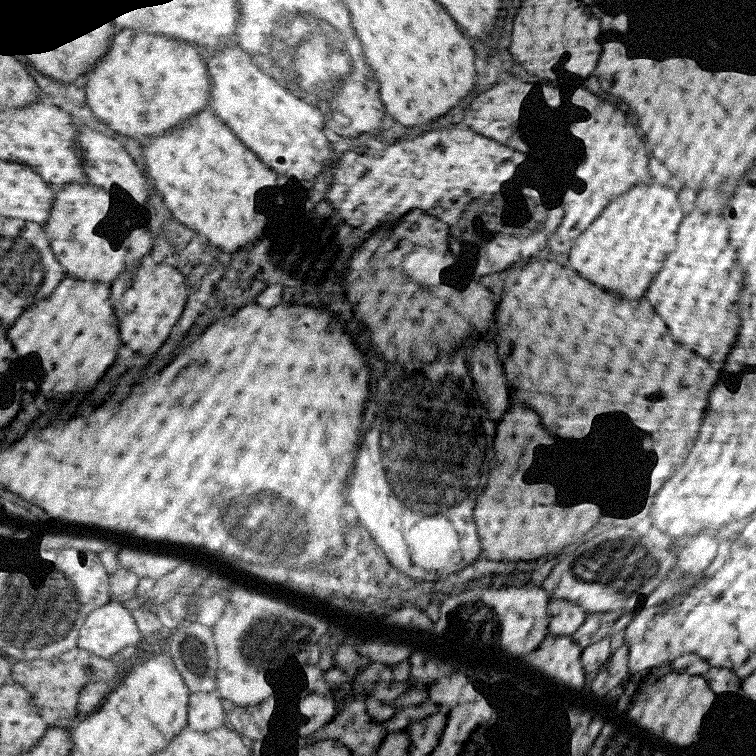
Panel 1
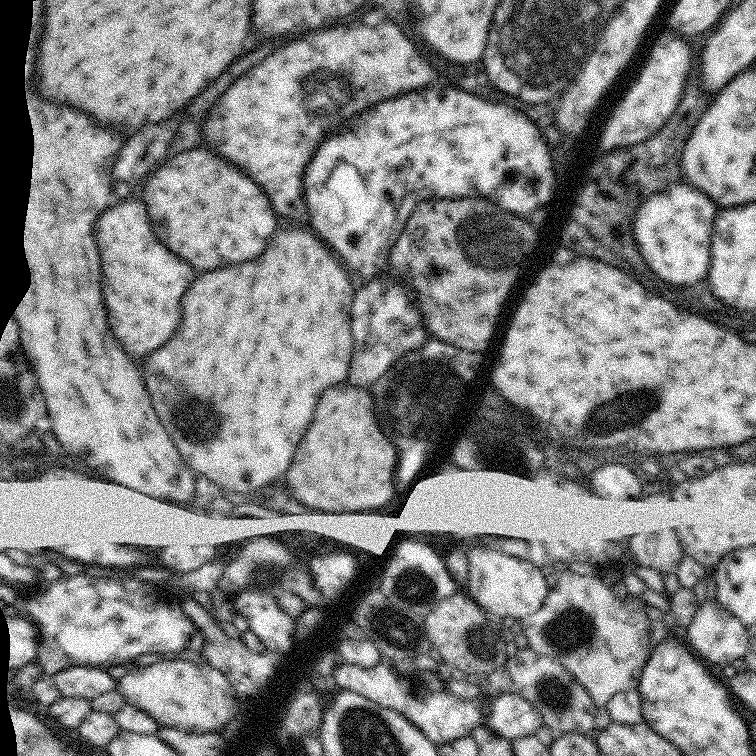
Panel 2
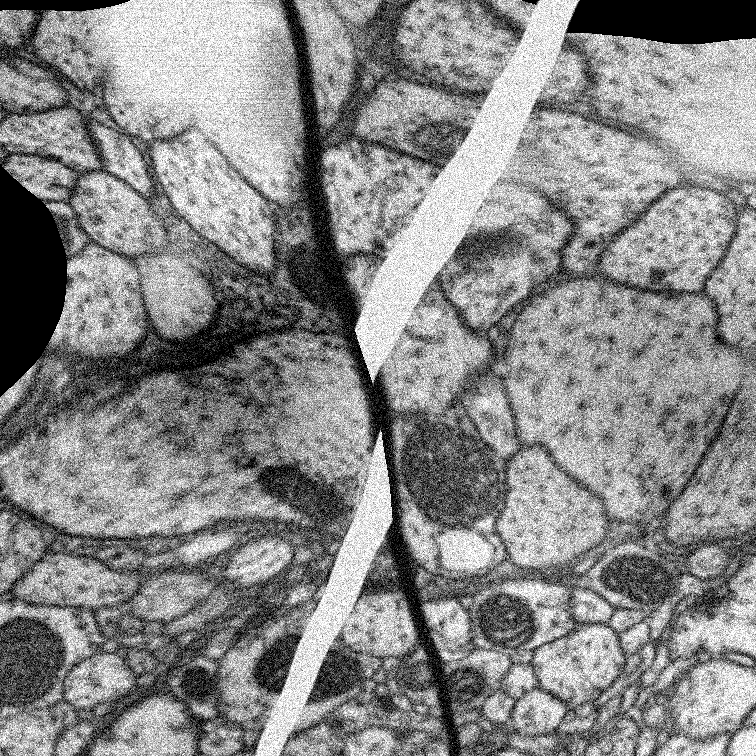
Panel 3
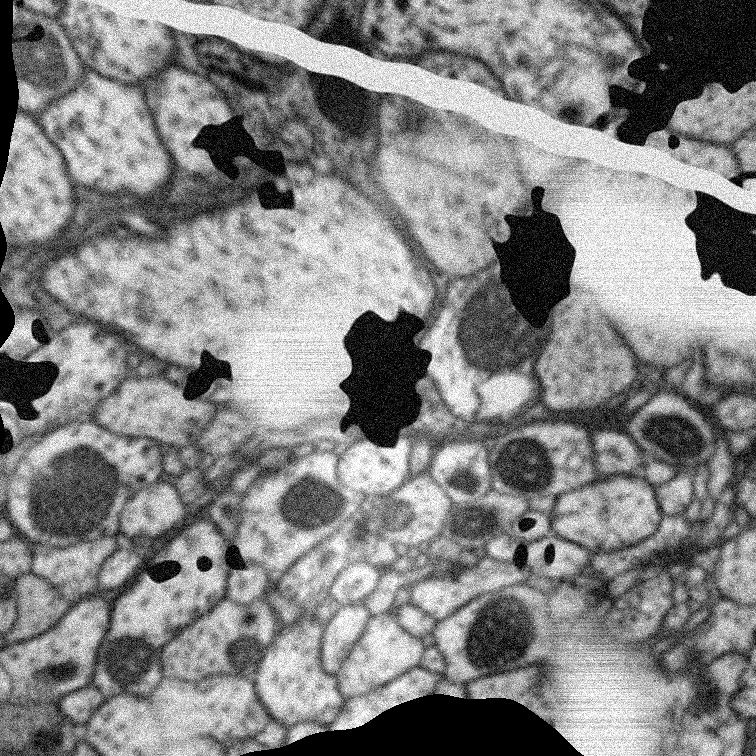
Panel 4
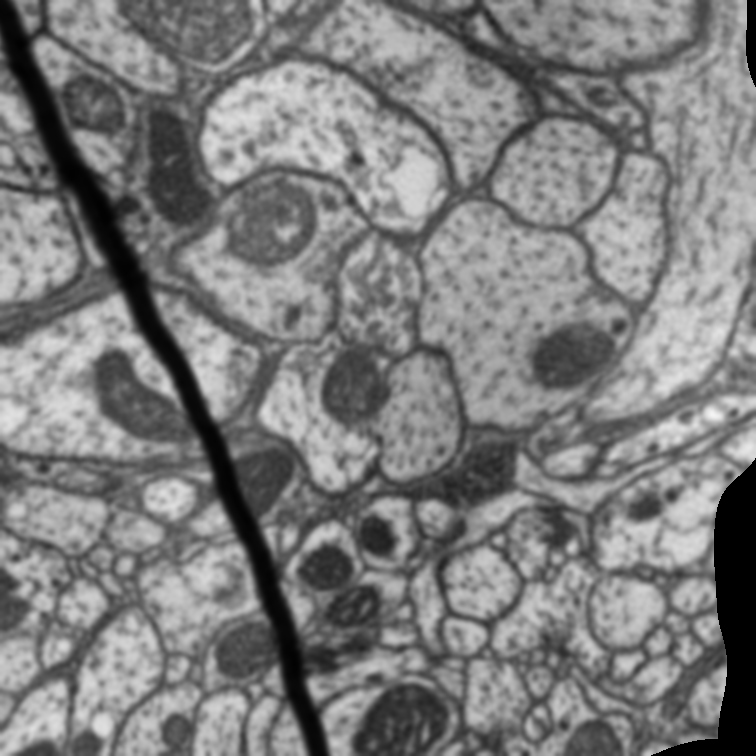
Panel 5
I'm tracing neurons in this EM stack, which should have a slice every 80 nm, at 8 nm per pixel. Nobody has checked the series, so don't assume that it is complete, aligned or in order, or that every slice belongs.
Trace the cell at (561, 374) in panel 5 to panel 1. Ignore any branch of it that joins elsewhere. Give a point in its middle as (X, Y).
(612, 373)

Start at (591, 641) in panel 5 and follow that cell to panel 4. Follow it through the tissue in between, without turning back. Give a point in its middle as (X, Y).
(660, 549)

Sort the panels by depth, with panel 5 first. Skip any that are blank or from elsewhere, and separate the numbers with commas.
5, 2, 4, 3, 1

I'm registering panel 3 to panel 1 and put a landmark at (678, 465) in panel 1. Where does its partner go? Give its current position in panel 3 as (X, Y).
(680, 488)

